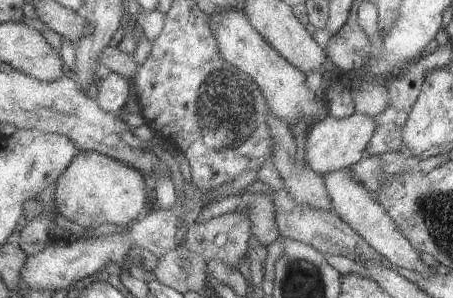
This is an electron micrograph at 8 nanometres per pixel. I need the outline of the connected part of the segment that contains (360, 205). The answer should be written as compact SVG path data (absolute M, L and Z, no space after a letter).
M342 167L336 171L328 171L322 175L324 187L326 188L328 197L331 199L333 211L344 220L344 223L363 237L372 249L379 253L384 259L387 259L396 267L403 267L407 270L417 271L420 273L430 272L427 268L428 259L420 260L417 251L405 240L400 233L400 229L392 223L382 206L376 200L370 197L370 193L356 183L350 177L350 169Z

